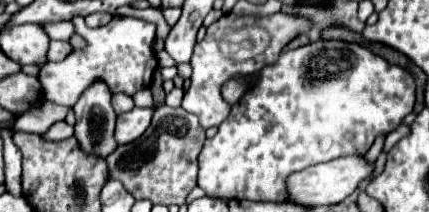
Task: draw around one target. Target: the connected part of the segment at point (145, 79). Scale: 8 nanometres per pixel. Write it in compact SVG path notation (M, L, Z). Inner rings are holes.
M113 16L113 20L99 28L87 30L87 48L71 52L61 62L47 62L41 68L41 86L43 96L49 102L73 106L81 92L91 84L91 80L105 80L113 94L125 92L135 94L151 86L153 68L157 68L157 58L153 50L155 42L155 24L133 18L133 16Z

